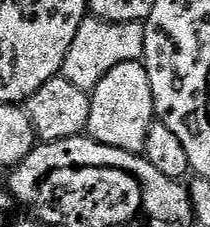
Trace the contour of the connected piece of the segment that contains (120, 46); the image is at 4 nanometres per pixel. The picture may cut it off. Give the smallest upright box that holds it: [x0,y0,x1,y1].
[61,17,145,92]

